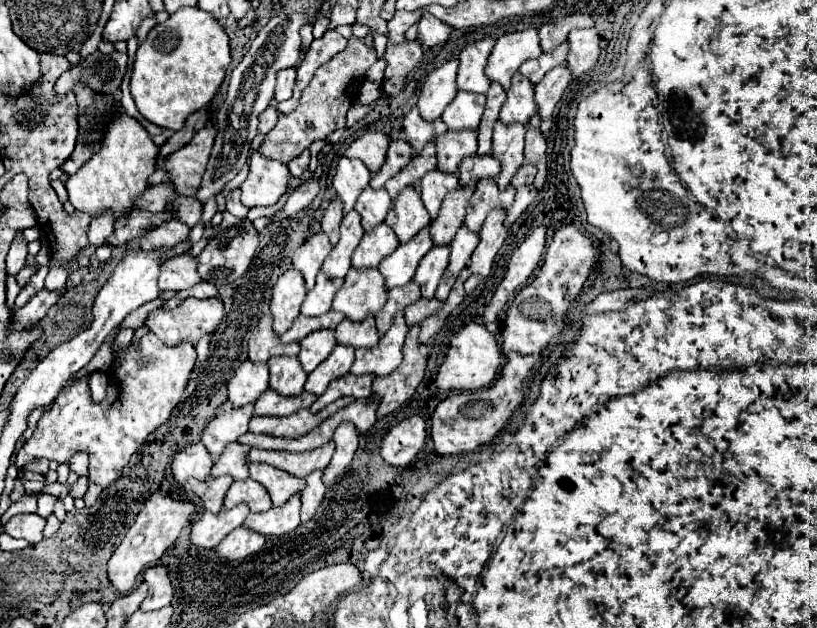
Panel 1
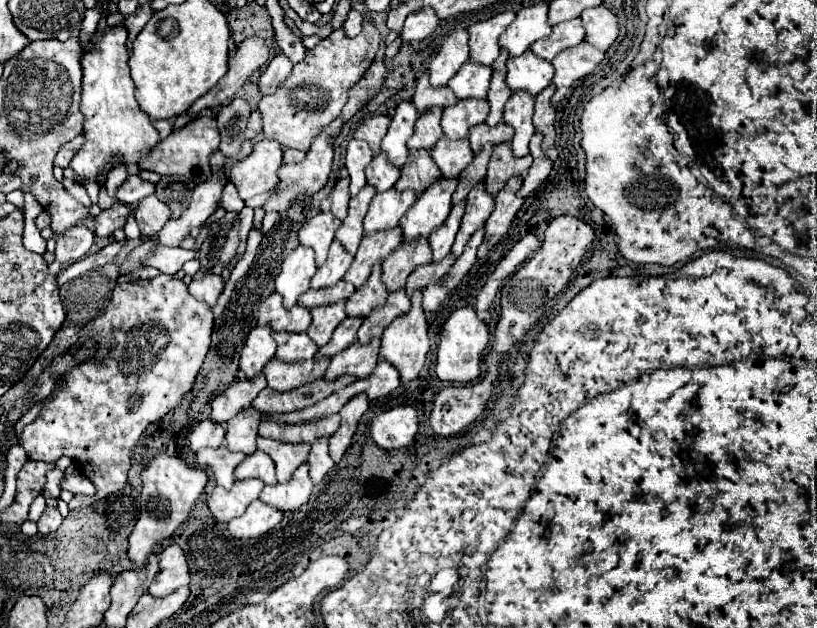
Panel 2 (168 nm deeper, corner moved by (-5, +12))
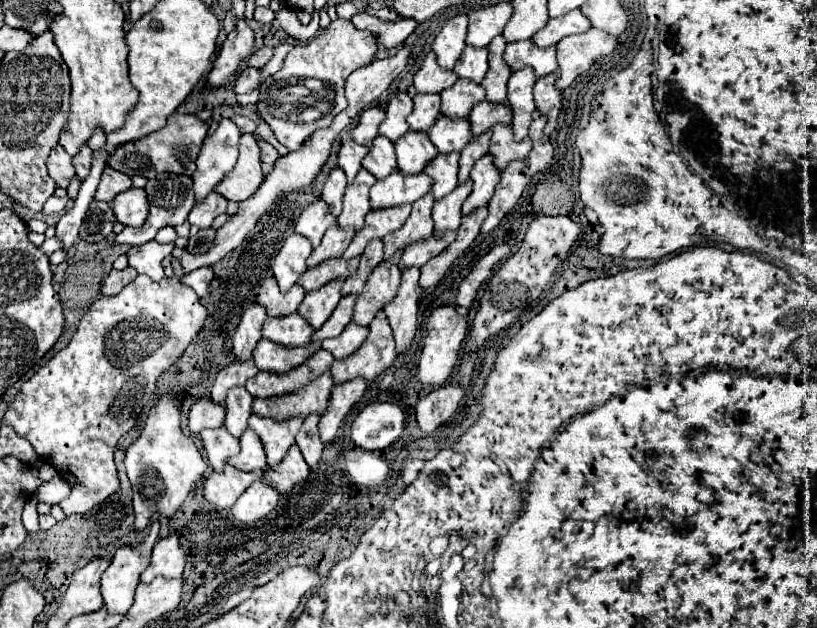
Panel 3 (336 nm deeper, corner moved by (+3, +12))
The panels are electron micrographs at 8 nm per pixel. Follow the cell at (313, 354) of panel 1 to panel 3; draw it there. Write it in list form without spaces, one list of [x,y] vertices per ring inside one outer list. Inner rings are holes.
[[[336,281],[332,285],[324,285],[324,289],[316,289],[316,293],[306,293],[302,305],[300,305],[300,317],[304,317],[314,331],[318,331],[328,317],[334,313],[338,301],[340,301],[340,287],[344,281]]]

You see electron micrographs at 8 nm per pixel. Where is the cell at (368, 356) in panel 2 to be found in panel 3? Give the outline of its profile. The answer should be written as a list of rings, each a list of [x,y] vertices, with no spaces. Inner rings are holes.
[[[352,321],[352,323],[346,325],[346,329],[338,337],[322,341],[322,347],[326,351],[330,351],[336,359],[342,361],[342,359],[354,355],[360,349],[360,345],[364,343],[366,337],[368,337],[368,327],[360,327]]]

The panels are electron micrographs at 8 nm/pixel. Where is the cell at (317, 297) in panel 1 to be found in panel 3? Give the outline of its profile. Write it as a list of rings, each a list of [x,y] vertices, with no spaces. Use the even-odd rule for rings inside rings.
[[[338,225],[328,229],[328,233],[324,233],[324,239],[322,239],[320,247],[316,247],[312,251],[312,255],[308,257],[308,267],[314,269],[314,267],[318,267],[320,263],[324,263],[328,259],[340,257],[348,249],[352,237],[354,237],[352,229],[340,229]]]

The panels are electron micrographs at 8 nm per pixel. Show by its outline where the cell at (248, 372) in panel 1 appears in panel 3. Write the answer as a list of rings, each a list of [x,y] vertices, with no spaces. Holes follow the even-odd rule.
[[[252,305],[244,315],[242,321],[236,327],[236,333],[232,337],[232,353],[238,361],[250,361],[252,351],[256,349],[258,341],[262,339],[262,323],[266,319],[264,307]]]

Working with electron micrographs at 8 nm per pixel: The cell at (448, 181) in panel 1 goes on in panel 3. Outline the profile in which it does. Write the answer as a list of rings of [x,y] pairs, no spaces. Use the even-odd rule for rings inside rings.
[[[438,117],[436,125],[432,125],[432,129],[428,131],[428,137],[436,145],[438,153],[446,155],[452,151],[462,151],[472,141],[472,131],[468,129],[468,121],[448,121],[448,117]]]

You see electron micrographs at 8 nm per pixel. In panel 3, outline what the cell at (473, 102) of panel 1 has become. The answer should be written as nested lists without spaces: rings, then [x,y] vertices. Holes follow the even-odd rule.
[[[466,47],[454,67],[454,75],[460,79],[470,79],[482,83],[488,71],[488,49],[470,49]]]

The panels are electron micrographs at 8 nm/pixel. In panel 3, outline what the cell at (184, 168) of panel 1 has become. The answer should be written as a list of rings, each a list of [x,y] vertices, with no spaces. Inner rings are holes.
[[[174,113],[168,117],[166,125],[160,131],[154,131],[138,141],[124,143],[110,155],[110,165],[116,171],[126,173],[128,177],[132,175],[154,175],[156,173],[182,173],[182,175],[192,175],[196,169],[196,157],[200,153],[200,147],[204,143],[208,131],[208,123],[200,121],[196,115],[178,115]]]

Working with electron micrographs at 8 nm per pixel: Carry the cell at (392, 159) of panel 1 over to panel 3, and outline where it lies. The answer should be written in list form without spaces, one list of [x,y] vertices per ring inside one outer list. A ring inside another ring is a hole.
[[[396,93],[388,107],[386,107],[386,119],[382,121],[378,135],[390,139],[392,143],[396,143],[406,131],[408,131],[408,123],[406,117],[412,113],[412,99],[408,93]]]

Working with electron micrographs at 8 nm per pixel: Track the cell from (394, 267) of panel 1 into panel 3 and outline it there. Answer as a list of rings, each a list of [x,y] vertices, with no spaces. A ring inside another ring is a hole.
[[[448,153],[446,157],[432,159],[432,163],[424,167],[424,173],[428,177],[432,177],[432,181],[434,181],[430,187],[430,193],[434,195],[434,199],[442,199],[444,195],[452,193],[452,189],[458,185],[456,183],[458,157],[460,157],[460,153]]]

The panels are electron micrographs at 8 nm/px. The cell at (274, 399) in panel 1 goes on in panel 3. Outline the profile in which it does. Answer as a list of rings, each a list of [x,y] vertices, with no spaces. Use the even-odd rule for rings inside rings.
[[[260,339],[260,345],[256,347],[254,353],[254,363],[260,371],[284,375],[300,367],[316,349],[318,349],[318,341],[308,343],[302,349],[284,349],[282,345],[272,345],[272,341]]]

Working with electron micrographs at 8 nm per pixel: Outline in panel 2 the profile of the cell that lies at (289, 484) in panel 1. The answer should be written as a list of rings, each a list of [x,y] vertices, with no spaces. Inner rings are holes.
[[[258,435],[258,449],[268,453],[274,463],[276,463],[276,477],[278,481],[288,481],[292,477],[292,473],[308,459],[308,451],[310,445],[308,443],[284,443],[284,441],[276,441],[276,439],[266,439]]]

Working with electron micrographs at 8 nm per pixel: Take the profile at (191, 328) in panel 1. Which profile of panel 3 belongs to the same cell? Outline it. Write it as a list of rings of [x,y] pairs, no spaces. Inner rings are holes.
[[[200,267],[196,271],[190,271],[188,275],[184,275],[182,283],[192,287],[200,299],[208,299],[210,297],[210,281],[214,279],[214,271],[212,267]]]

